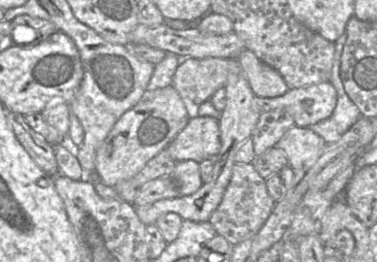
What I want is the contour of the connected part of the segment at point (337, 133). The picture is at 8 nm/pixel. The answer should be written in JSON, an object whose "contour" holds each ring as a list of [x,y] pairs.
{"contour":[[[344,33],[334,42],[335,54],[329,82],[337,92],[336,107],[329,118],[308,126],[308,128],[321,136],[327,144],[337,142],[356,123],[361,115],[359,108],[346,94],[340,78],[340,60],[346,38]]]}

